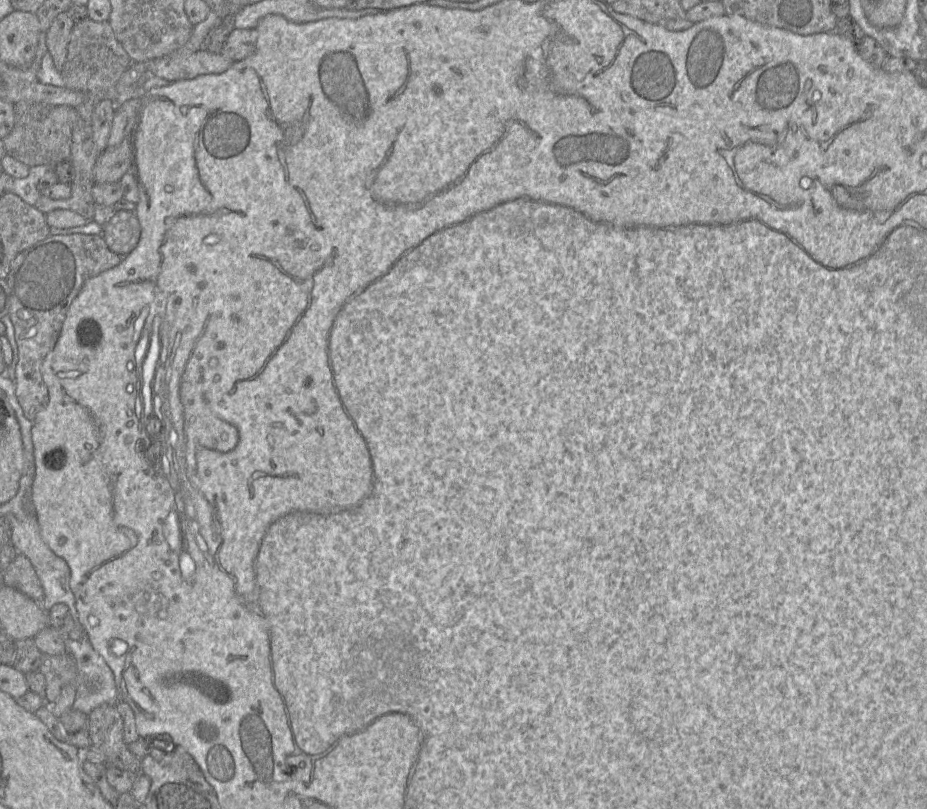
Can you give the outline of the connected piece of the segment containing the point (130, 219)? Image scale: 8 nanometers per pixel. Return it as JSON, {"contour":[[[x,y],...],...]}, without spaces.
{"contour":[[[115,211],[103,225],[102,234],[107,247],[122,258],[136,247],[141,234],[141,226],[132,211]]]}

